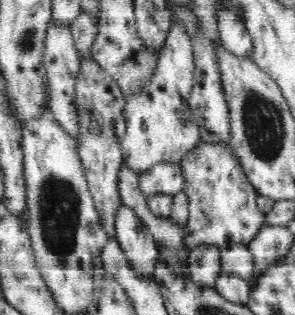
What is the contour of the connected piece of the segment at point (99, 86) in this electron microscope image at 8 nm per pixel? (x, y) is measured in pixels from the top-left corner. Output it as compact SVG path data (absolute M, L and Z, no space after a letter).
M91 57L81 59L80 72L77 76L77 113L79 116L81 139L77 143L77 152L85 168L85 177L94 199L99 222L108 239L116 237L114 221L121 203L118 188L119 168L123 166L123 155L118 138L114 132L115 121L122 116L126 107L126 98L118 88L116 81L98 66Z

